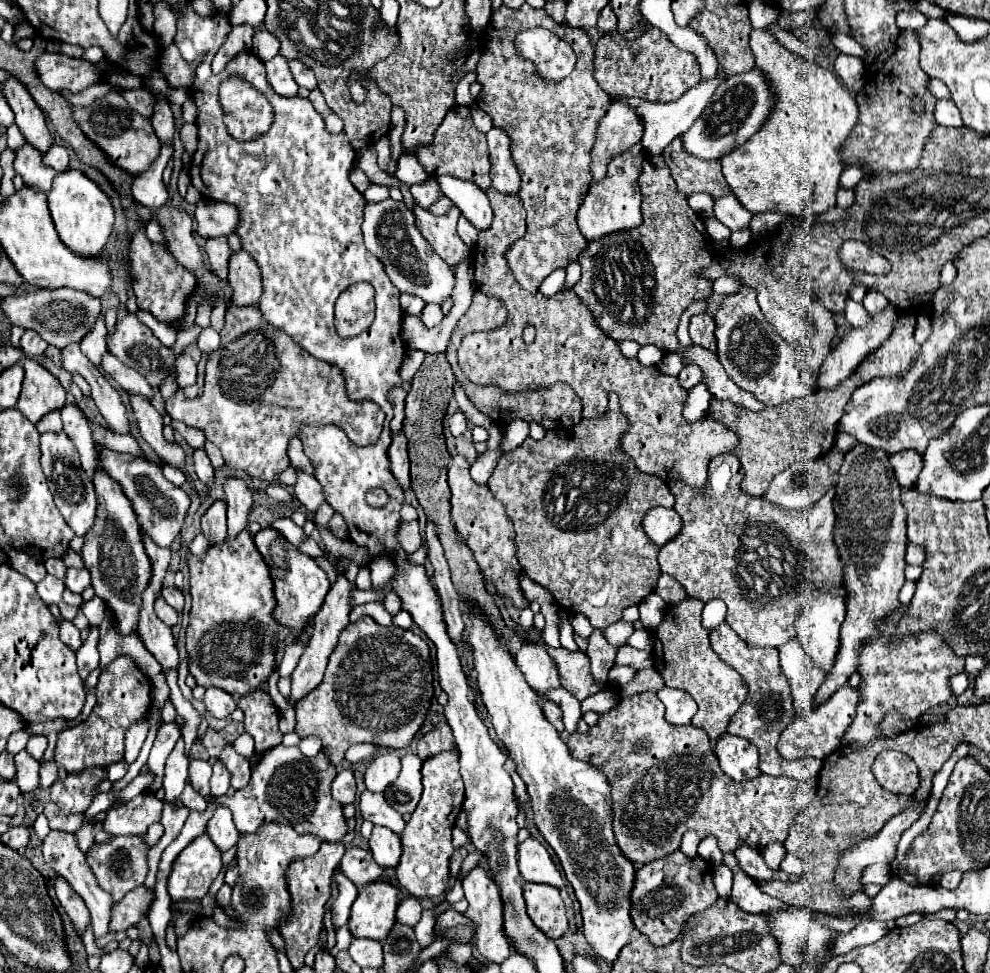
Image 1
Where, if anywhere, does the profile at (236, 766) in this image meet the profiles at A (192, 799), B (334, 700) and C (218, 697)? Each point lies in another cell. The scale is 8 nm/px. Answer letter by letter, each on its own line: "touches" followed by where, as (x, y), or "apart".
A: apart
B: apart
C: apart

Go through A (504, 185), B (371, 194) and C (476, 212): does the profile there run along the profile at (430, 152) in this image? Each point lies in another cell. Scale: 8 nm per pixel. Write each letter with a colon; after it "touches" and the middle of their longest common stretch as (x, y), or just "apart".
A: touches (488, 160)
B: apart
C: touches (463, 179)

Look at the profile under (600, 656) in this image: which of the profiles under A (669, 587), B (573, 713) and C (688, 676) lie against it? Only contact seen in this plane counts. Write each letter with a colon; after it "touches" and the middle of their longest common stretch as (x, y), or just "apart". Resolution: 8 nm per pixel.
A: apart
B: apart
C: apart

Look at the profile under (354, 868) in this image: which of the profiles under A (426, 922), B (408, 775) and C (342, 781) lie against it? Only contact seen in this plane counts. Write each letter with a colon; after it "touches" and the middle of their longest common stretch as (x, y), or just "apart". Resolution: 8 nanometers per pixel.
A: apart
B: apart
C: apart

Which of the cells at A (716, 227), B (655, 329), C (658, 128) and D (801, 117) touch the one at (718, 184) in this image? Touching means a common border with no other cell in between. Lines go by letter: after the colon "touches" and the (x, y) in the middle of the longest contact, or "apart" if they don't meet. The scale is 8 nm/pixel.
A: apart
B: touches (672, 177)
C: touches (668, 144)
D: touches (724, 176)

